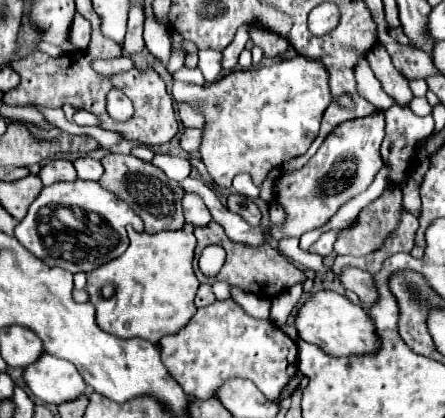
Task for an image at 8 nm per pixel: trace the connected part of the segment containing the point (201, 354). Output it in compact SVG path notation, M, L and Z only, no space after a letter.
M232 299L214 301L212 305L198 309L190 325L186 325L186 329L178 331L176 335L164 337L160 341L160 353L162 353L162 363L168 369L168 373L194 399L212 399L218 395L218 389L226 381L234 377L242 377L242 379L250 379L266 395L266 399L276 401L280 393L284 391L284 387L288 385L288 381L298 373L296 343L286 333L282 333L282 329L274 325L272 321L254 319L248 313L244 313L242 307Z

